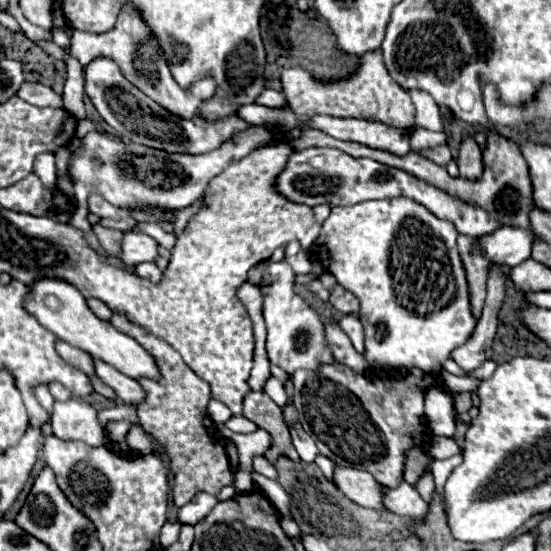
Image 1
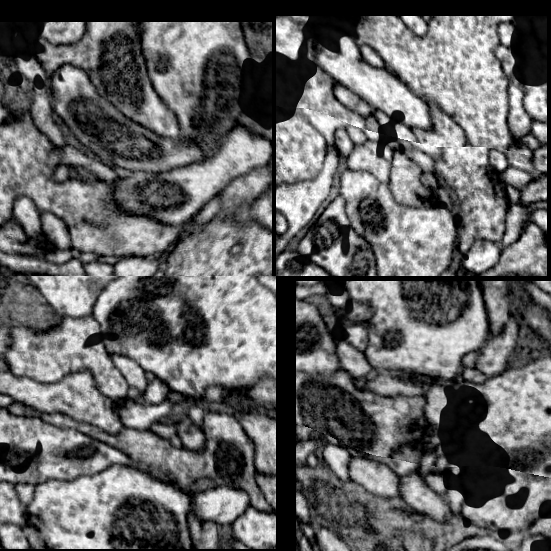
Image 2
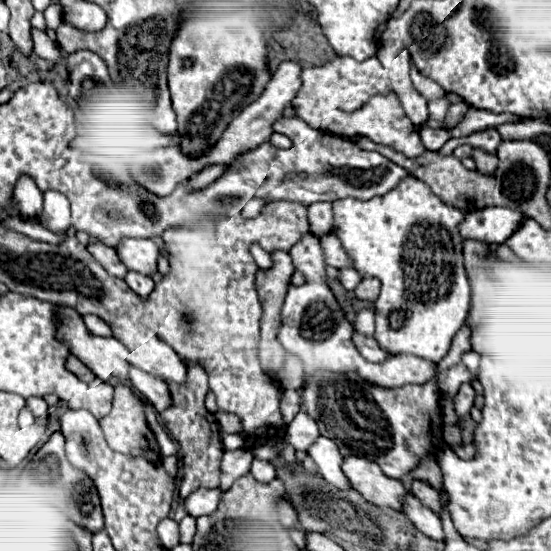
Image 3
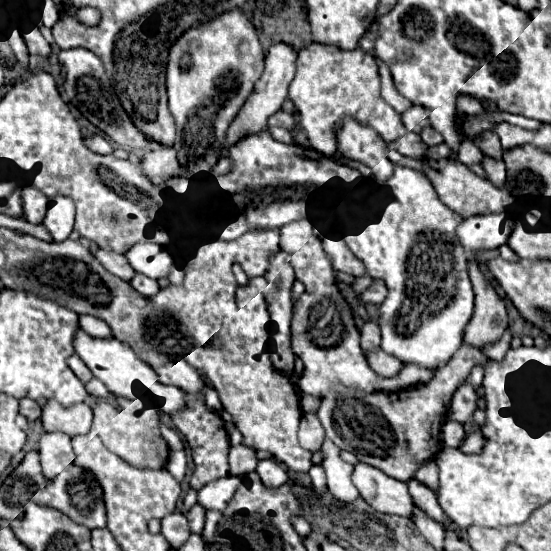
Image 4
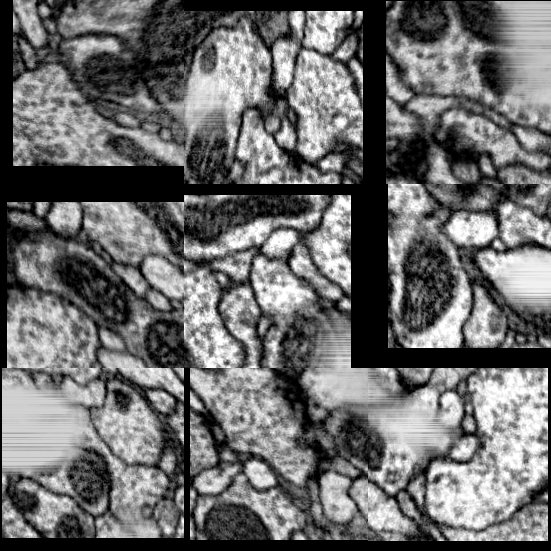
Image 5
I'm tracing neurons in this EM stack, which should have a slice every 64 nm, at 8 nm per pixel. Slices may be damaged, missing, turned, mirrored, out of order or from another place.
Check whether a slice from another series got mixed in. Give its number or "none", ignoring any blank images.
none

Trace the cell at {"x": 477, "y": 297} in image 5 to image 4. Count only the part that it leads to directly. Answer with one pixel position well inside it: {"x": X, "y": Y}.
{"x": 490, "y": 320}

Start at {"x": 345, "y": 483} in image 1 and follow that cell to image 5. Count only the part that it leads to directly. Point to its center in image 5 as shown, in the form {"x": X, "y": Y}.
{"x": 369, "y": 507}

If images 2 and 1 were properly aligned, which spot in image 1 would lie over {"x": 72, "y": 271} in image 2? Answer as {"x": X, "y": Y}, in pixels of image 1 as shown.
{"x": 83, "y": 236}

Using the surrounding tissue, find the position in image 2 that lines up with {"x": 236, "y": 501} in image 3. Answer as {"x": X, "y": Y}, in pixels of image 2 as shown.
{"x": 523, "y": 251}

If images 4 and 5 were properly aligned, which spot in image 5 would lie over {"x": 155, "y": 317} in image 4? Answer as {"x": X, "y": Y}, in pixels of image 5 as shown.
{"x": 164, "y": 335}

